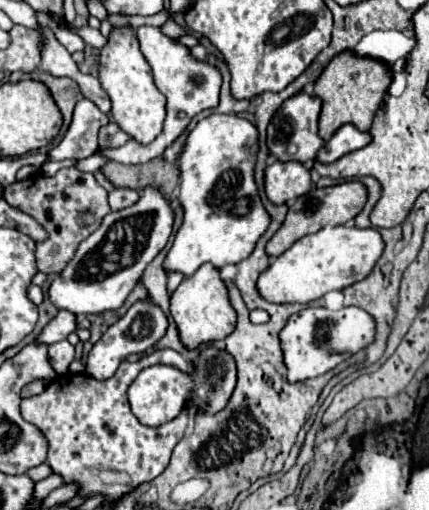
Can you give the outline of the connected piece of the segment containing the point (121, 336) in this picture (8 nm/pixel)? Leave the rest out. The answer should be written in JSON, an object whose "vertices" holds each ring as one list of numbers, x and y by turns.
{"vertices":[[138,301,136,305,132,305,124,317,120,317,112,327,108,327,108,331,92,345,90,353,88,353,88,361,86,361,86,373,94,379,110,379,118,365,134,353,144,353,146,349,154,347,166,333,168,321,166,315,162,313,162,309,158,309,156,305,150,305,150,301]]}

